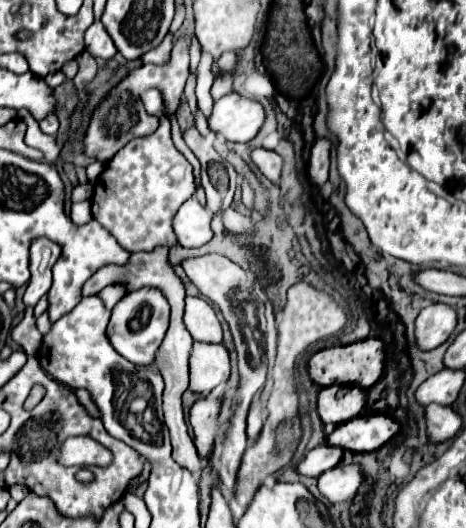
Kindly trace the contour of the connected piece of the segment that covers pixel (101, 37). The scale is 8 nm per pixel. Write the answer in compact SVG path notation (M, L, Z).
M101 20L93 22L85 34L85 42L87 42L87 52L95 58L103 58L103 60L109 60L117 54L117 48L111 40L111 36L107 34L107 30L103 28Z

